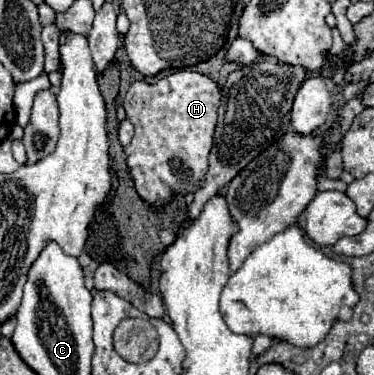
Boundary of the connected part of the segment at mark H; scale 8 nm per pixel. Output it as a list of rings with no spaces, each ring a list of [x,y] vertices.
[[[191,70],[169,74],[157,84],[133,82],[129,86],[123,108],[135,126],[135,136],[125,148],[127,164],[135,180],[135,190],[155,210],[169,202],[173,194],[189,194],[203,184],[219,100],[219,86],[211,78]]]

